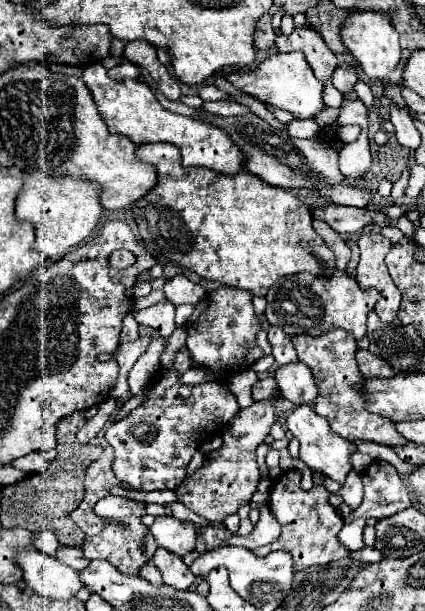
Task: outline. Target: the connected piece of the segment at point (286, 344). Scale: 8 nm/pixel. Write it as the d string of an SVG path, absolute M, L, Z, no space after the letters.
M272 325L268 329L268 341L272 345L272 355L274 355L274 359L276 359L278 365L286 365L286 363L298 361L296 349L292 345L292 339L282 331L282 327Z

